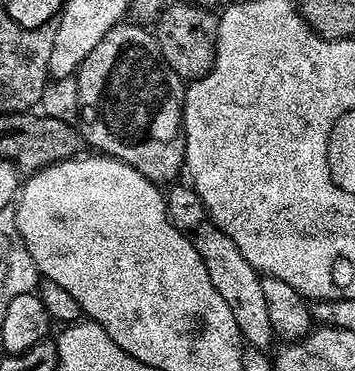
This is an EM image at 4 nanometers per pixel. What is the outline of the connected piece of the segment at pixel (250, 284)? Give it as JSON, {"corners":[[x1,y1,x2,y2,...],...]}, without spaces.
{"corners":[[174,184,165,197,170,221,189,239,189,243,197,250,197,255,201,255,205,271,209,271,209,280,213,282,213,287,217,287,217,295,225,299,229,311,233,311,233,319,237,319,237,327,244,342,253,348,270,350,271,340,276,340,277,334,269,323,269,310,265,304,265,295,261,292,263,277,249,263,249,259,237,251,237,243,213,223,194,189,179,184]]}

